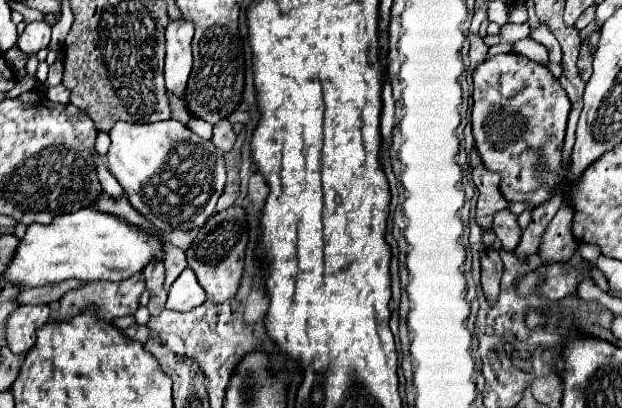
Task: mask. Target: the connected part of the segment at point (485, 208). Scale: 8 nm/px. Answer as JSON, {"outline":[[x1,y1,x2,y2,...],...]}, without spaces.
{"outline":[[472,149,472,153,470,153,470,161,472,161,472,181,478,189,476,219,478,219,478,225,482,229,490,229,494,215,498,211,506,209,508,203,506,203,506,199,502,197,502,193,498,189,498,175,488,171,482,165,482,159,480,159,476,149]]}

